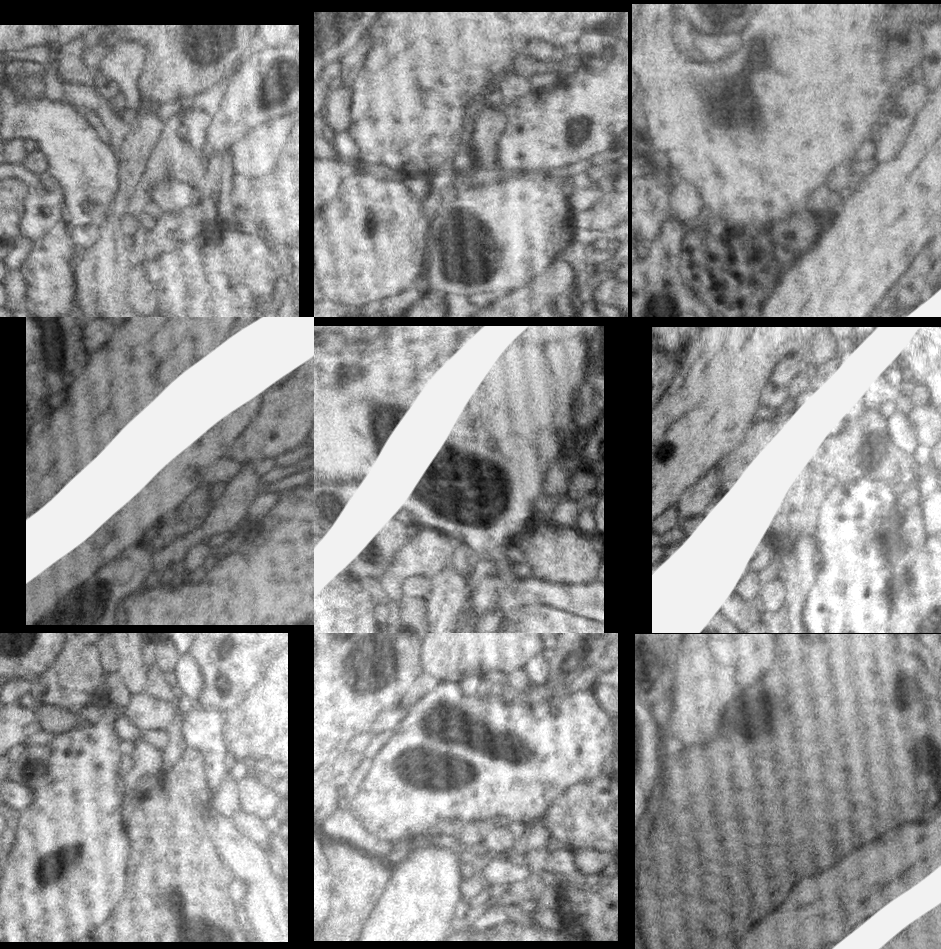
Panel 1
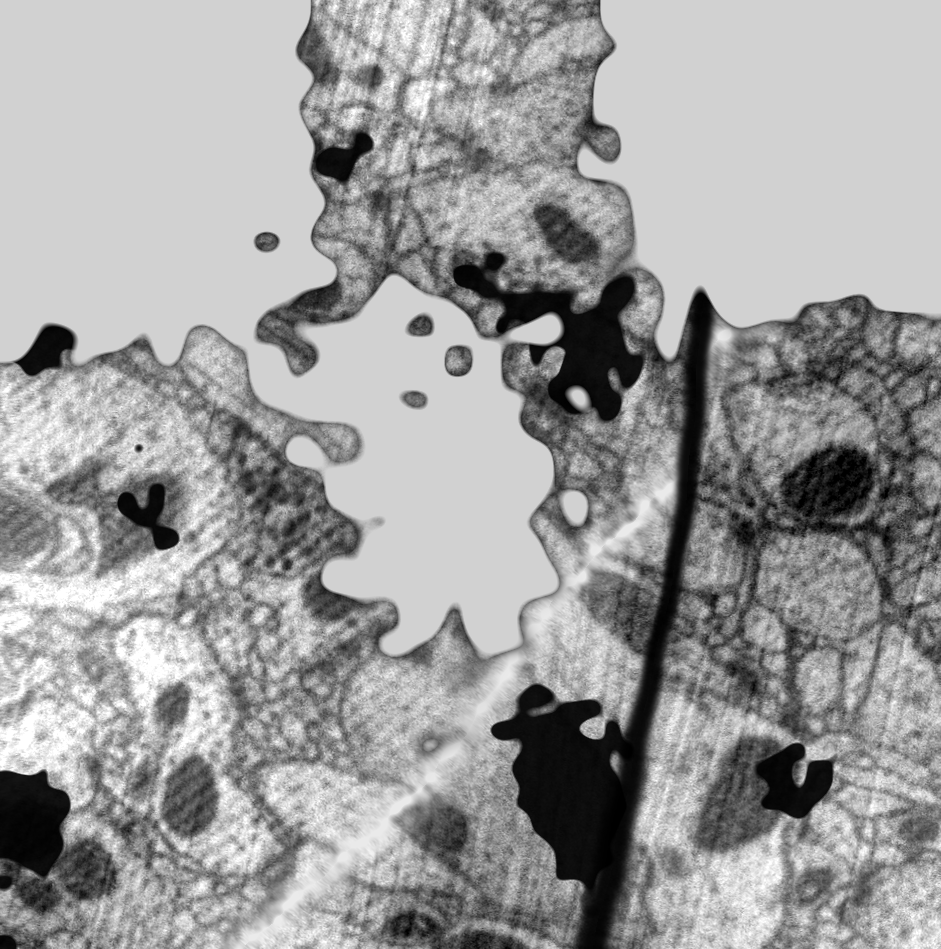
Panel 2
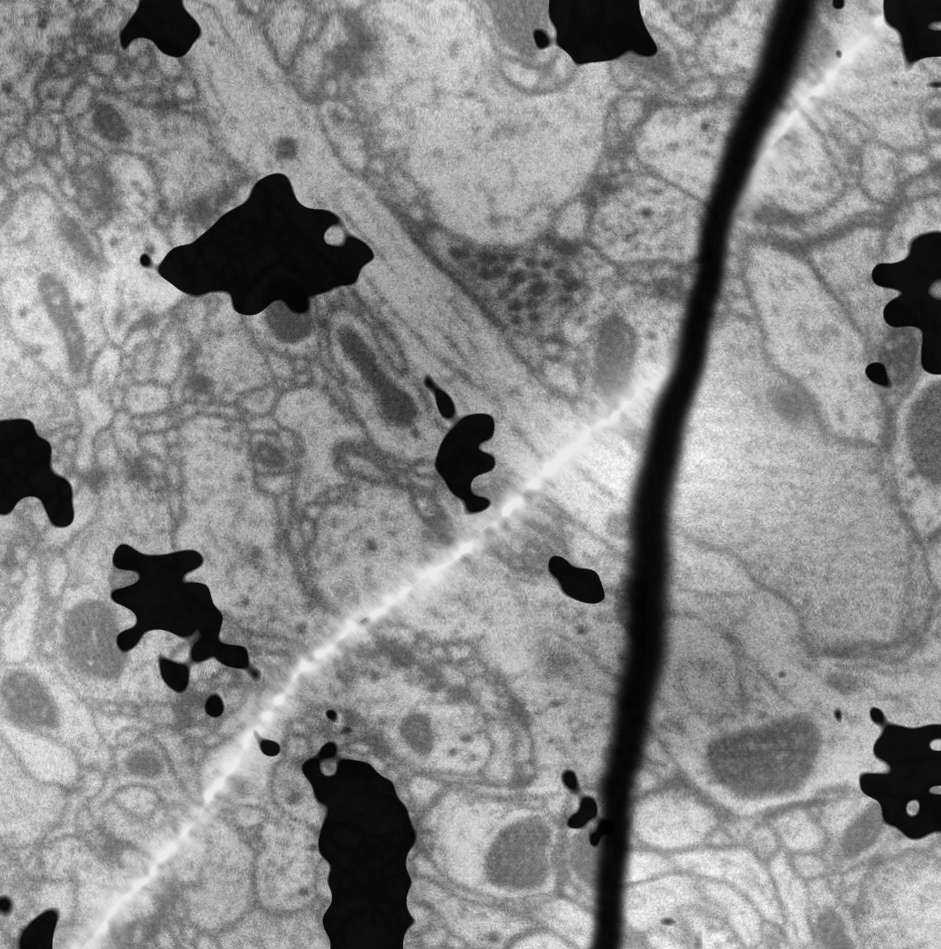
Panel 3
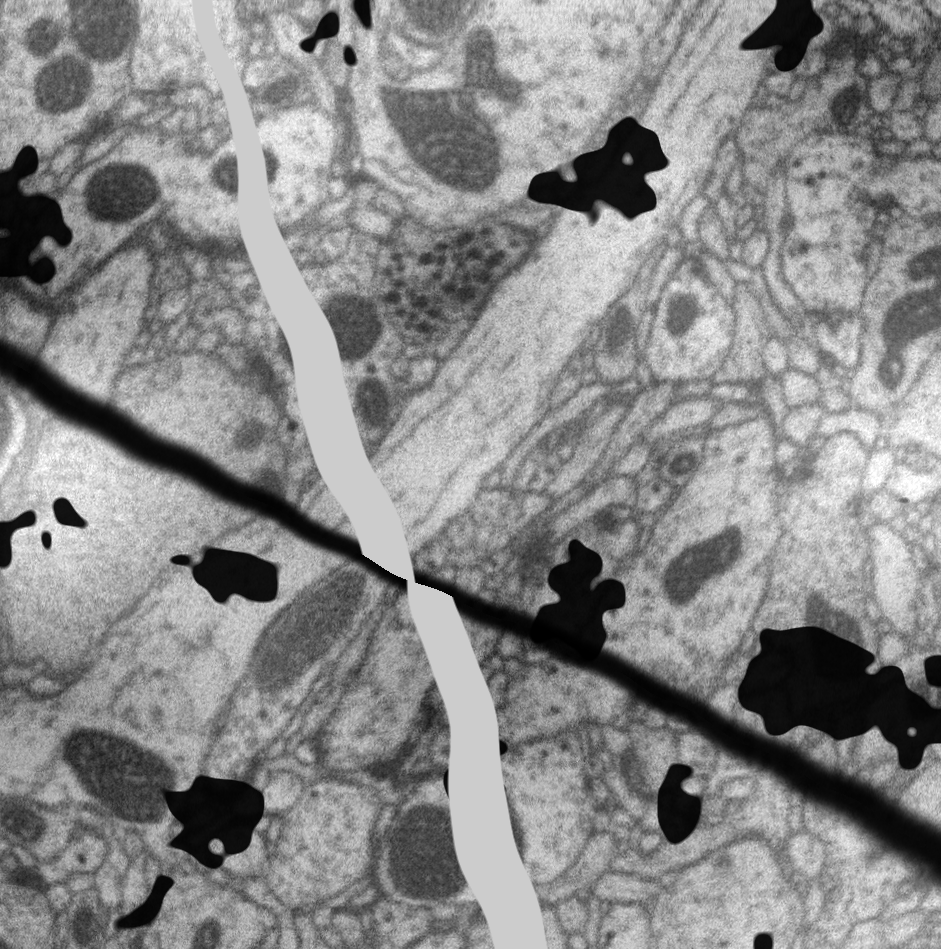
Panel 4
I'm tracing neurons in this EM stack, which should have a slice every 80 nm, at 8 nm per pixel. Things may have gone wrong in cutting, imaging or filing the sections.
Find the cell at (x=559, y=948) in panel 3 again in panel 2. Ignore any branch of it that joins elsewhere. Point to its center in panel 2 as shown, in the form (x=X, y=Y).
(x=930, y=485)

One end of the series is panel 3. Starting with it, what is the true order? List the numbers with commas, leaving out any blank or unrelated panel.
3, 1, 2, 4

